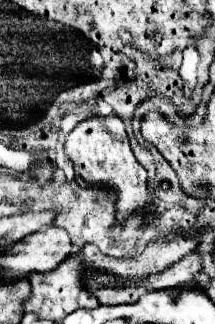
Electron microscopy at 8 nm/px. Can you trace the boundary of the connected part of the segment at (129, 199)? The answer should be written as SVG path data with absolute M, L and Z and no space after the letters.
M95 115L91 119L81 121L65 141L65 153L69 161L73 163L75 175L85 181L91 187L103 187L111 189L117 193L117 203L115 203L115 227L111 229L111 239L115 241L119 237L119 231L123 223L135 215L135 213L145 213L147 207L151 205L151 193L147 187L147 171L137 163L131 147L129 147L129 137L125 131L123 121L117 115Z

